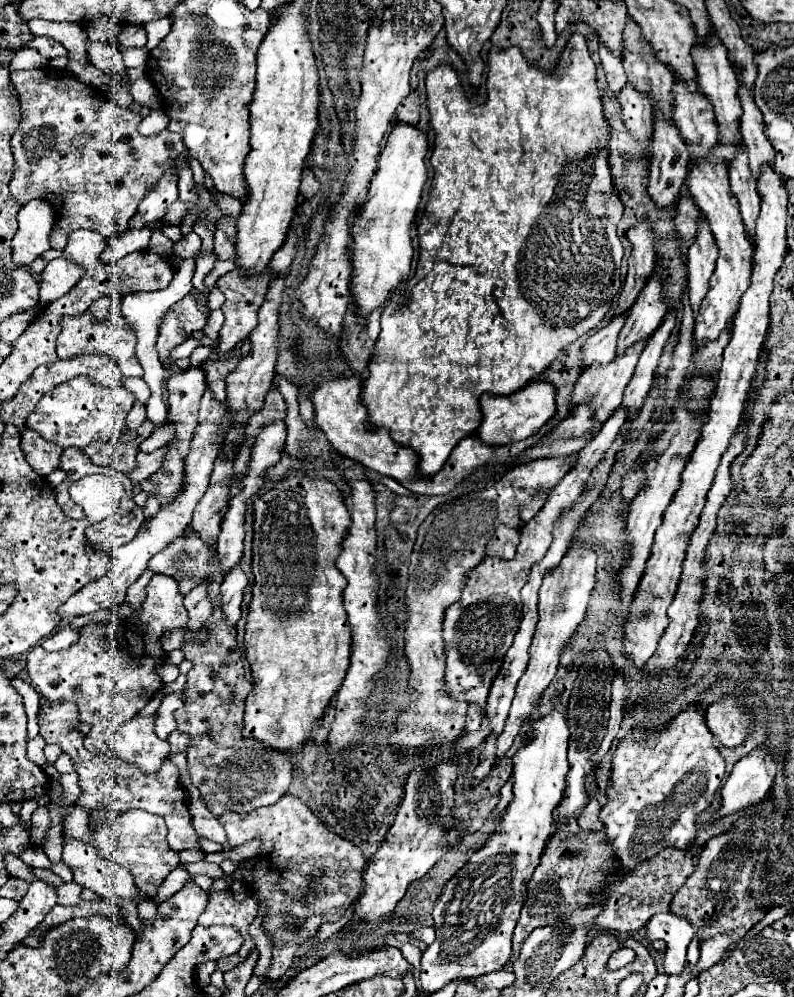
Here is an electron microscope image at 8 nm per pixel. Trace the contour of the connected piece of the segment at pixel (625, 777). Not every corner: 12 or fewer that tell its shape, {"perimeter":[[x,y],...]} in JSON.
{"perimeter":[[700,705],[616,743],[620,865],[690,849],[726,763]]}

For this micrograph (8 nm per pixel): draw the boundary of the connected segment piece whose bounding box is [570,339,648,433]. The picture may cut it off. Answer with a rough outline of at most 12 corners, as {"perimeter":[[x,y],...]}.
{"perimeter":[[646,341],[582,371],[570,403],[590,399],[602,421],[622,403]]}

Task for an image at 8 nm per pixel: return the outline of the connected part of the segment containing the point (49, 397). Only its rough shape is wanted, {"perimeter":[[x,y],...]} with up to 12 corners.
{"perimeter":[[74,377],[26,425],[60,447],[118,441],[134,393]]}

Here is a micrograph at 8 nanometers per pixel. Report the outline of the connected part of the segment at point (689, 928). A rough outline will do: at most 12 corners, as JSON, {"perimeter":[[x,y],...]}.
{"perimeter":[[668,911],[650,917],[646,939],[664,939],[664,973],[684,971],[696,927]]}

